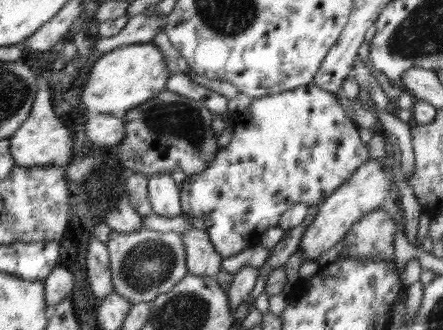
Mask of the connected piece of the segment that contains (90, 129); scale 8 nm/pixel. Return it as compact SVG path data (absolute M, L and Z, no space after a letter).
M109 113L92 114L90 123L86 121L84 125L84 135L94 147L104 147L121 143L124 135L125 125L121 117L110 115Z

